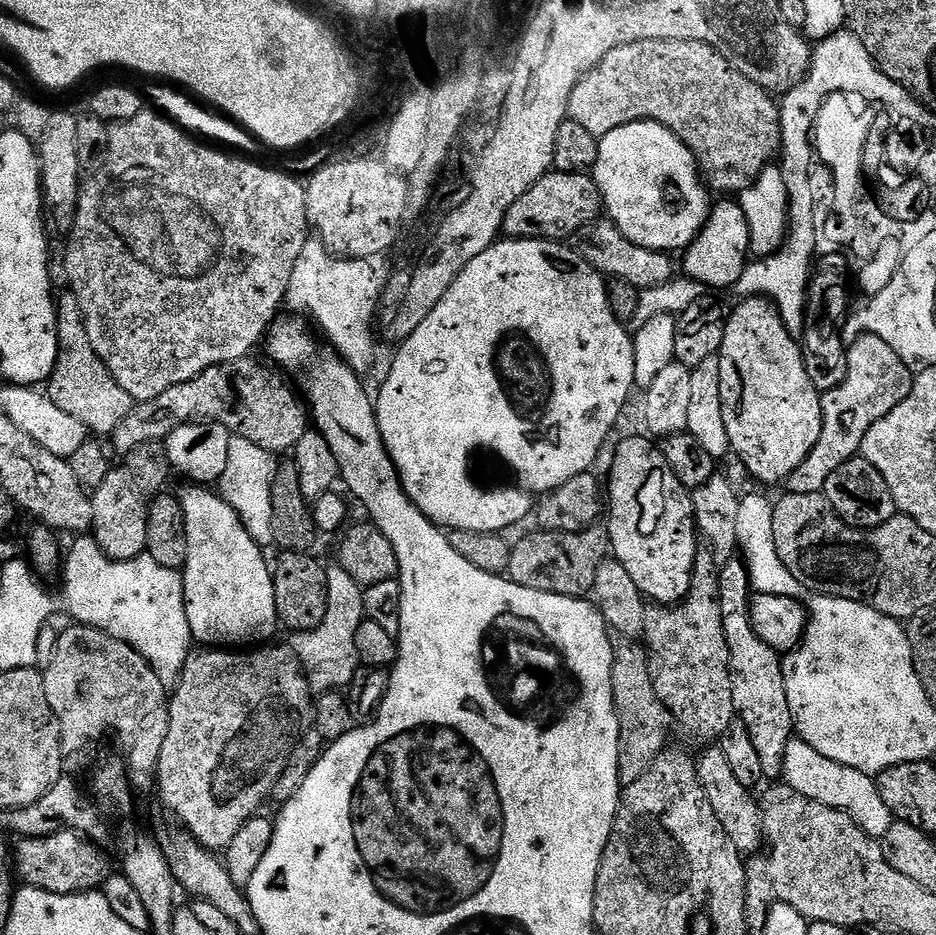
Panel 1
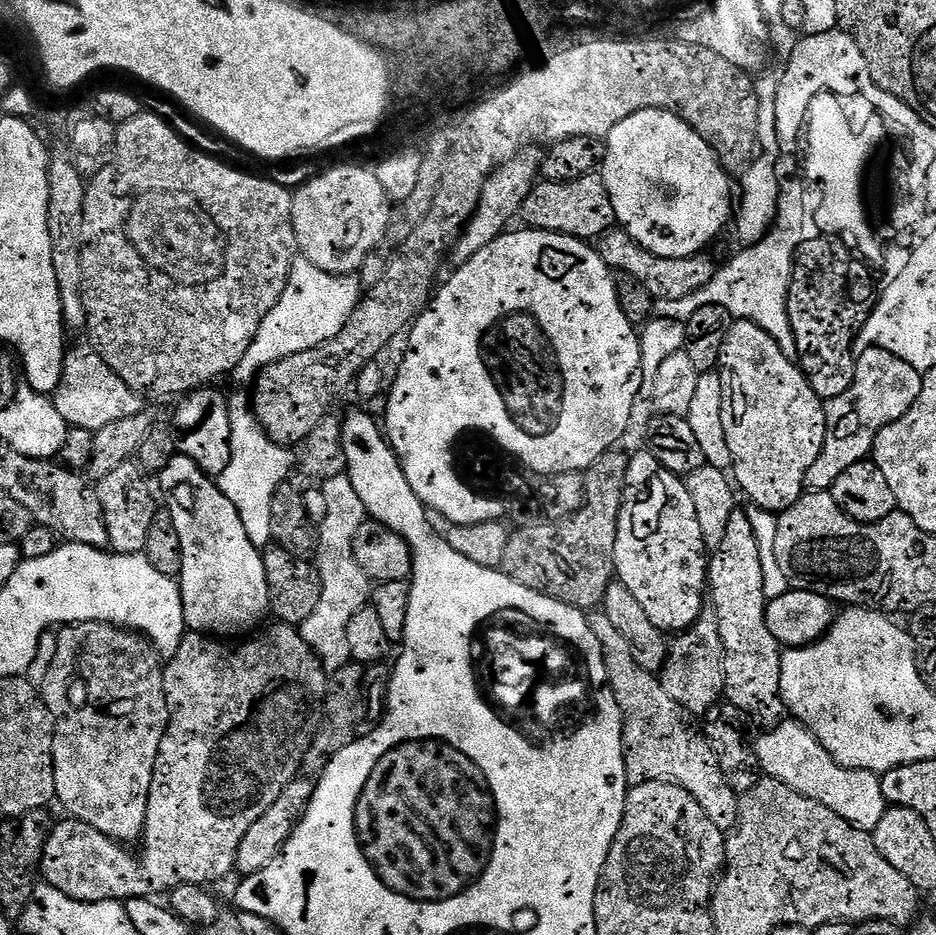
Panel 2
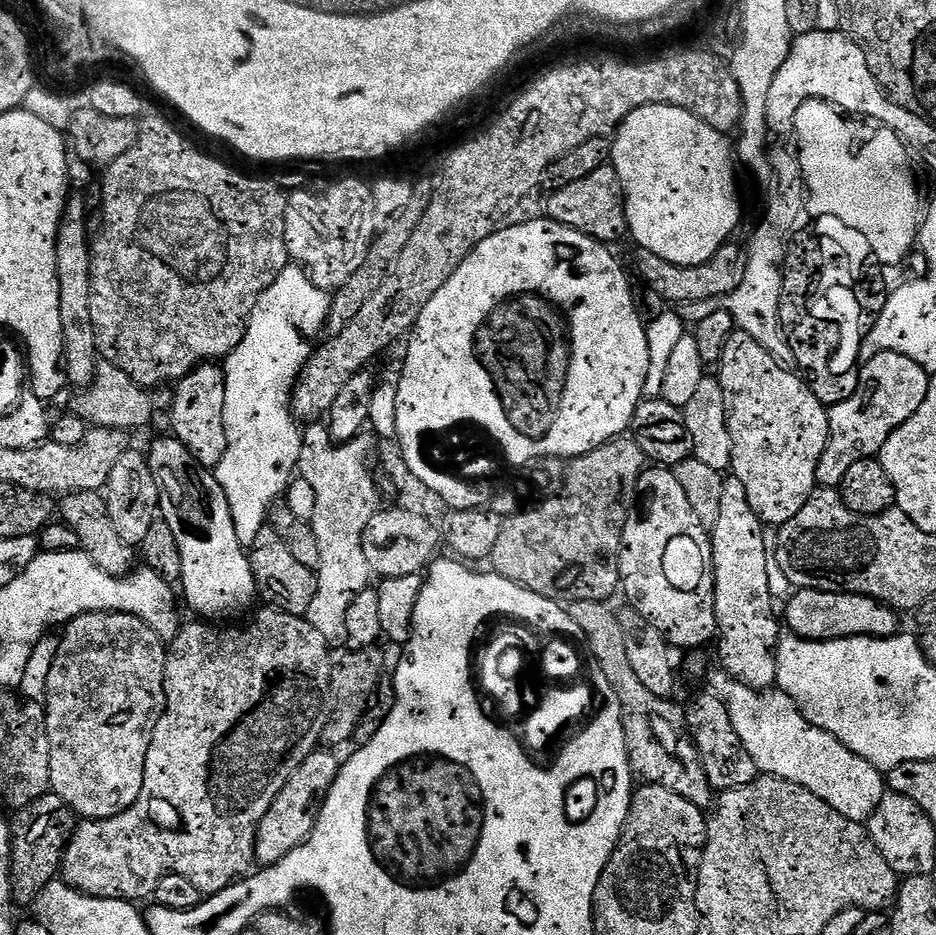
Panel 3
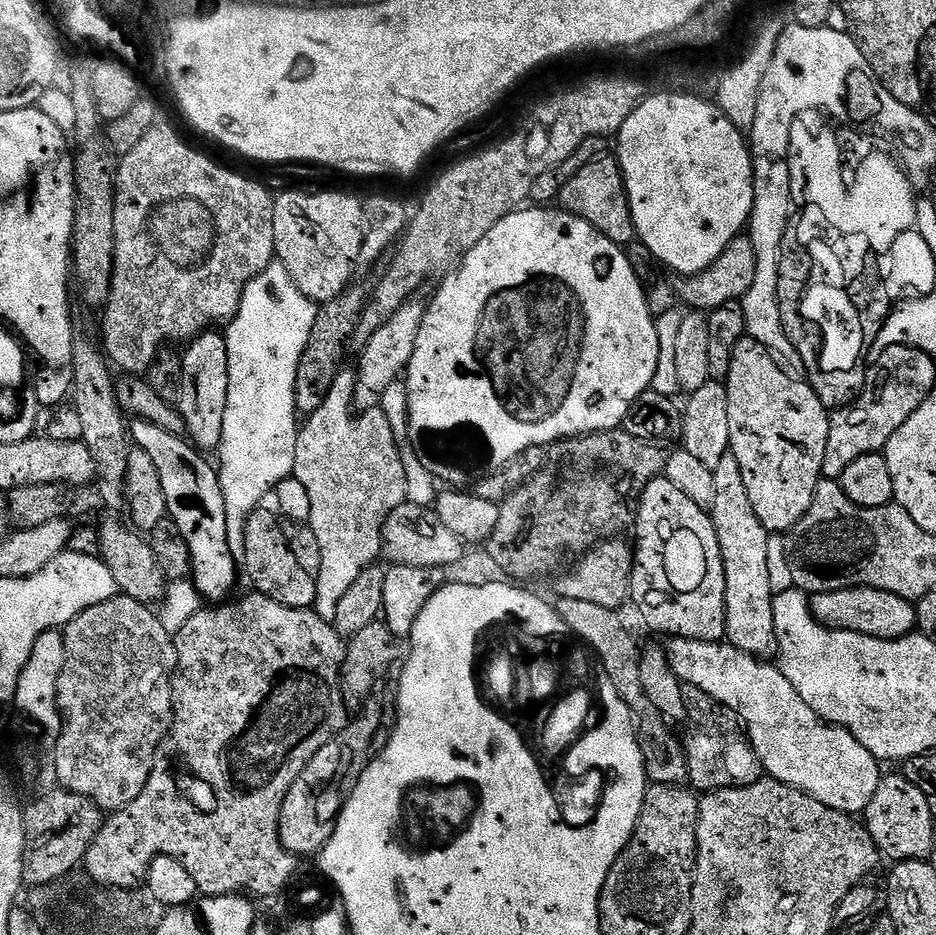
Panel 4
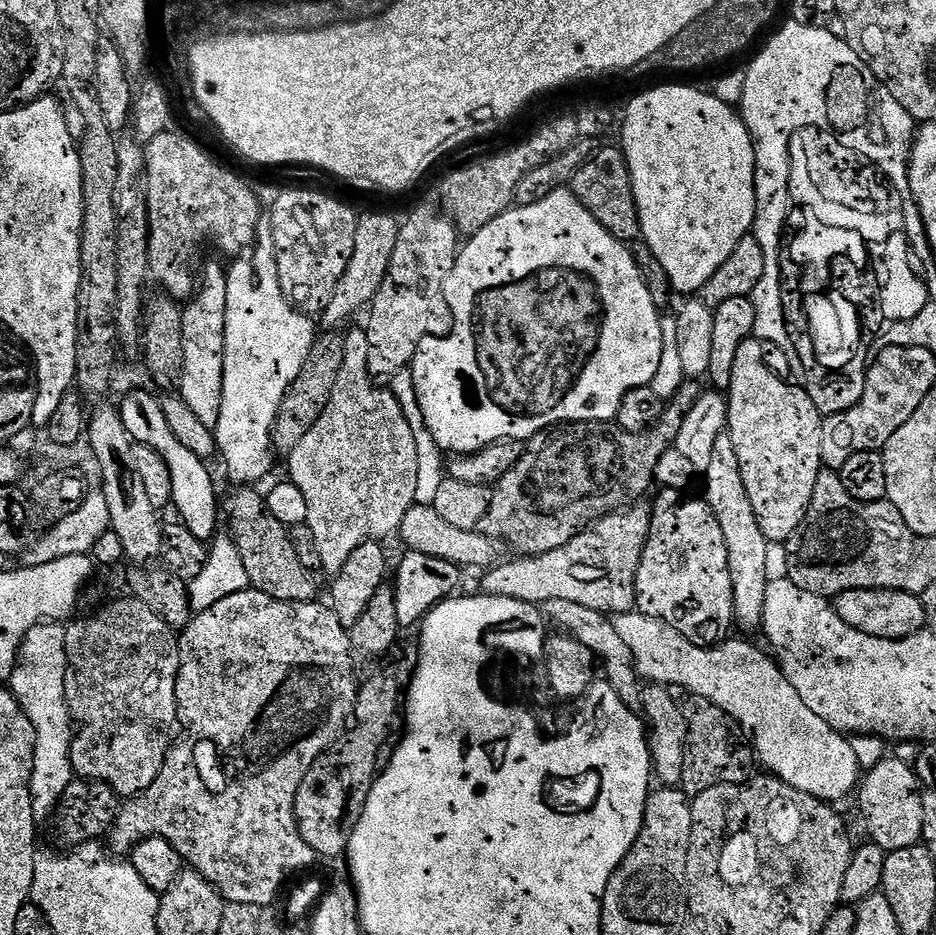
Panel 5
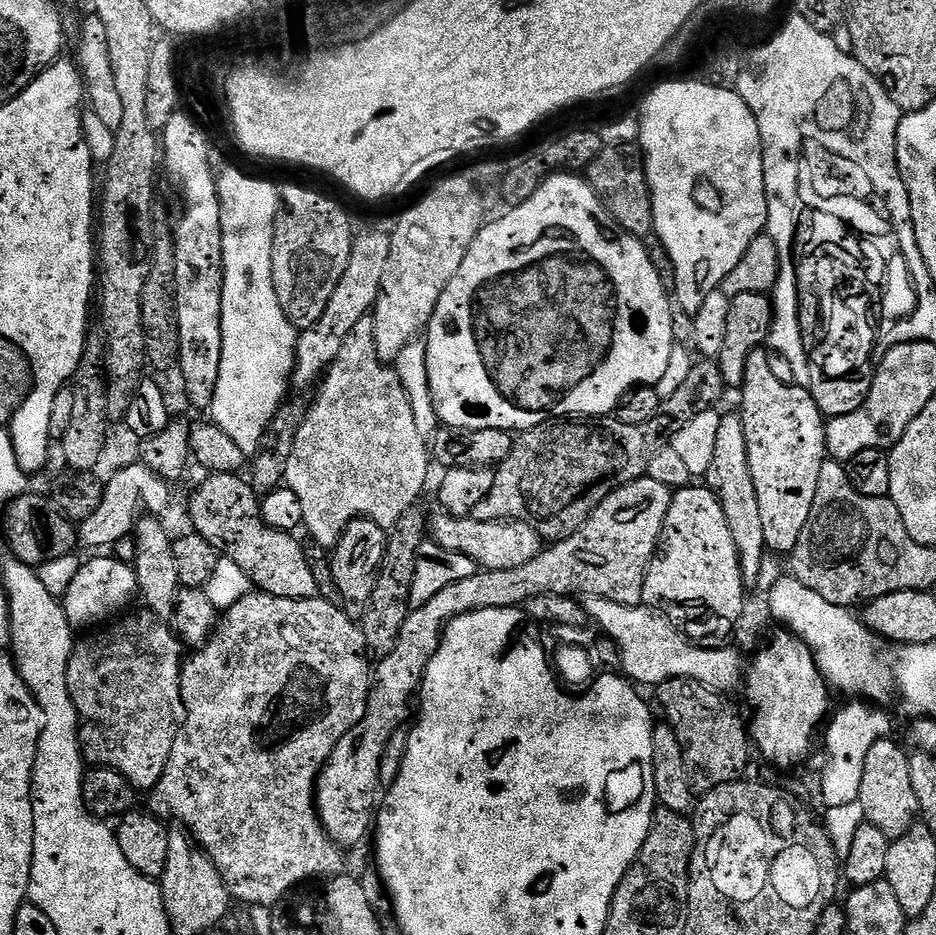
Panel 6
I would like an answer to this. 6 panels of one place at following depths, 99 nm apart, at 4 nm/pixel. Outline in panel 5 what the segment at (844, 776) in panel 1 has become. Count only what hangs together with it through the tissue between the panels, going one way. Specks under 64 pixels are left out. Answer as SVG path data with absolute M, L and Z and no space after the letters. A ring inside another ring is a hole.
M638 610L622 613L614 623L622 642L630 649L641 681L693 692L726 710L744 729L757 761L763 767L765 764L777 780L825 802L844 800L857 791L862 769L851 739L822 722L798 698L798 690L794 690L784 669L767 651L735 638L703 648L678 634L674 626Z

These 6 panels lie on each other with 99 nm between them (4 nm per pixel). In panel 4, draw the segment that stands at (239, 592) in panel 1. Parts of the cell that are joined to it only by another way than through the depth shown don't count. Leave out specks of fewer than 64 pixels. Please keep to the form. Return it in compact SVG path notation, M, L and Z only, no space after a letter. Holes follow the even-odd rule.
M145 420L131 421L130 440L135 447L146 450L146 455L154 462L154 470L158 470L158 482L162 484L168 507L166 516L176 523L178 534L186 538L192 563L190 579L197 591L208 602L231 597L236 572L238 576L238 560L232 556L227 542L226 502L222 498L217 469L213 465L211 468L204 461L207 459L184 436L170 434L162 430L162 426L154 426Z

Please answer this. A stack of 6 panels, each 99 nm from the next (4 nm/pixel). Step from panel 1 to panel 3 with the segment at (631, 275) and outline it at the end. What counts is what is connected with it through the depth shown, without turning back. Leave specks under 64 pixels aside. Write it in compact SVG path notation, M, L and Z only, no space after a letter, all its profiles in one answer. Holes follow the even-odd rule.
M736 242L723 244L710 258L710 262L698 266L678 266L658 258L653 252L641 251L640 268L648 279L648 284L664 300L673 300L676 306L686 303L701 302L703 299L718 298L730 295L746 274L747 258L745 249L736 245Z

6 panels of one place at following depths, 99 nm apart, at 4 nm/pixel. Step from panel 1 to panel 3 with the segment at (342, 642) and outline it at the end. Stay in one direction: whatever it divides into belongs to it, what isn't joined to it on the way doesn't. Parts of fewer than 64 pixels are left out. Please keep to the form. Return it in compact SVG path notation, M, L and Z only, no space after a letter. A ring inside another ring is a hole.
M320 422L309 423L302 432L298 476L310 482L314 490L314 518L310 523L314 538L318 538L320 554L320 566L315 569L318 590L306 618L332 646L339 640L347 641L346 610L350 610L350 602L354 602L373 579L370 562L366 562L366 553L362 550L362 534L370 518L380 511L382 501L376 476L372 473L372 452L374 456L378 444L367 435L361 434L345 444L337 444Z

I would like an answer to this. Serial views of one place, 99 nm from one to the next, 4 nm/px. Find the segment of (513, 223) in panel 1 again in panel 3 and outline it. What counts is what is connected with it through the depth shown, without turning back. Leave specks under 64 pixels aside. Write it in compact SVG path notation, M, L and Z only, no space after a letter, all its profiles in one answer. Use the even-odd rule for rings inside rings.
M605 166L594 170L594 174L586 174L586 178L570 182L570 186L557 188L551 195L546 213L549 221L578 230L605 246L616 246L623 236L629 235L624 197L620 191L620 180L616 176L615 168Z

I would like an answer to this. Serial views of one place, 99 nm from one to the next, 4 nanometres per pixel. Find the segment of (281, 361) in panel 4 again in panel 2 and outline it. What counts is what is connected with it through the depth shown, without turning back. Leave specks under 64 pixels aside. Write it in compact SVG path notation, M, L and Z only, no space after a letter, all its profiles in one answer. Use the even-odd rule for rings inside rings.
M297 258L290 270L286 290L282 290L282 298L278 298L274 310L266 314L250 350L246 350L235 370L235 379L255 381L257 374L266 366L282 358L290 358L290 354L302 354L302 350L330 342L330 338L337 336L342 326L346 326L361 299L362 285L355 275L336 276L314 266L314 262ZM247 395L232 396L228 401L230 414L230 466L218 478L218 483L226 498L234 502L242 518L242 526L256 542L257 548L264 550L273 543L270 526L270 502L278 486L289 479L288 471L292 468L292 456L287 447L274 442L262 430L256 421L256 414Z

